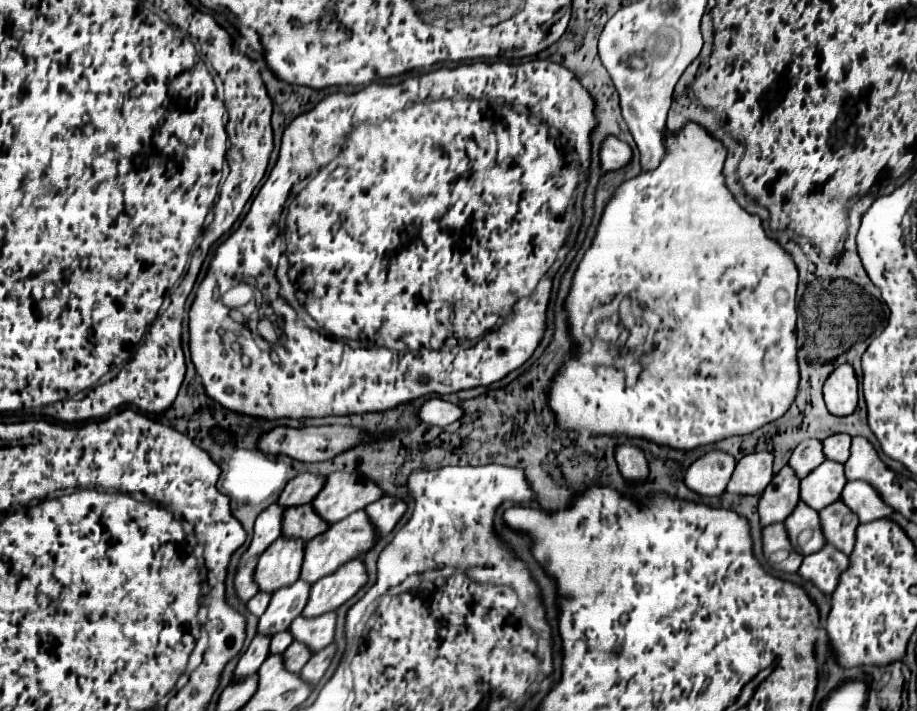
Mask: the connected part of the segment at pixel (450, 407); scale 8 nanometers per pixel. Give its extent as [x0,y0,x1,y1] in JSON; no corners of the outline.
[418,397,462,427]

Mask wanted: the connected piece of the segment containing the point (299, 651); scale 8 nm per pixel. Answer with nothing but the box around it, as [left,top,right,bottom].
[282,641,312,673]

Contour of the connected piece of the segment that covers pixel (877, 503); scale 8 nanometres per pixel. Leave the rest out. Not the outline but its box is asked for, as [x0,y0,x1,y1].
[840,481,894,523]

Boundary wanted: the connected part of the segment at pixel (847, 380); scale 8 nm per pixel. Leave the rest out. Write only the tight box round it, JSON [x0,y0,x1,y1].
[824,365,858,415]

